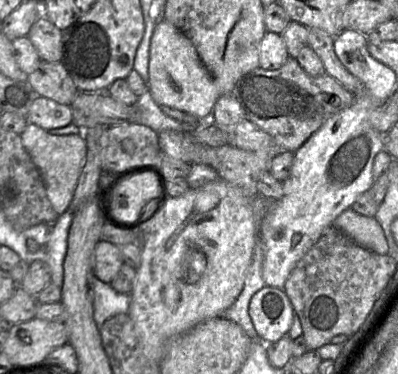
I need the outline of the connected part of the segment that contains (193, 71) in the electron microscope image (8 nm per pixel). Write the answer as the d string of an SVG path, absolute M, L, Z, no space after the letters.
M165 19L155 27L151 37L147 84L158 105L187 112L198 119L210 119L214 104L220 96L191 40Z

